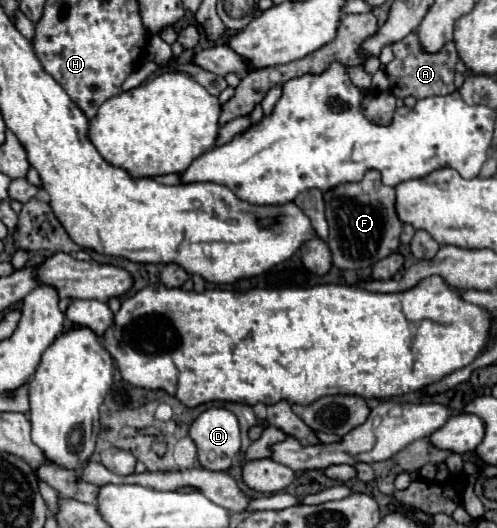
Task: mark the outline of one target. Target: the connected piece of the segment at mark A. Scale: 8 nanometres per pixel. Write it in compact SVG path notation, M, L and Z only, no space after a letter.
M411 32L401 42L395 42L391 48L393 48L395 60L391 64L387 64L385 70L387 70L389 82L391 82L391 92L397 98L415 96L417 100L421 100L421 98L429 98L429 96L437 96L437 94L451 94L455 90L453 76L455 76L455 64L459 60L459 56L457 56L453 42L445 44L445 48L435 54L427 54L421 50L417 34Z

